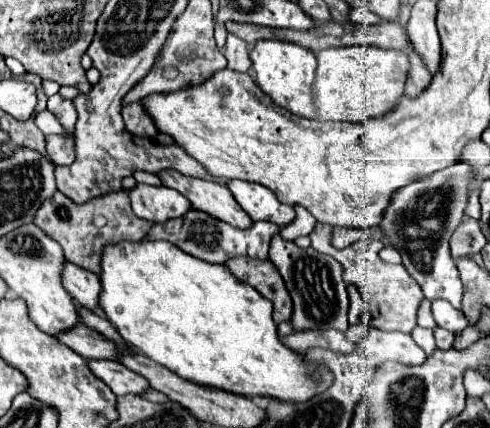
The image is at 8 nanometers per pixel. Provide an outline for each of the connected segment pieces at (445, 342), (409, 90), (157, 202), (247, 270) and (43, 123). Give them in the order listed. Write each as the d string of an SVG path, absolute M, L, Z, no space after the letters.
M435 327L433 331L435 331L437 347L439 347L441 351L447 351L447 349L453 347L453 341L455 341L455 335L453 335L453 333L449 333L447 329L441 329L441 327Z
M415 51L407 53L407 57L409 57L409 63L411 63L411 69L409 69L409 75L407 75L405 93L413 97L415 93L421 93L421 91L429 85L429 81L431 81L431 73L429 73L425 61L423 61Z
M139 183L133 189L125 189L125 191L131 199L131 207L135 215L147 221L163 223L173 217L183 217L183 213L191 209L187 197L183 197L181 193L165 185L153 187L153 185Z
M231 259L227 261L231 273L247 285L253 285L263 297L273 301L273 319L275 323L289 321L293 313L293 301L289 291L285 289L285 281L279 275L277 267L271 261L247 261L247 259Z
M43 111L43 113L39 113L37 117L35 117L35 121L37 121L37 127L45 133L45 135L51 135L51 133L61 133L63 131L63 127L59 125L59 121L53 117L53 113L49 113L49 111Z

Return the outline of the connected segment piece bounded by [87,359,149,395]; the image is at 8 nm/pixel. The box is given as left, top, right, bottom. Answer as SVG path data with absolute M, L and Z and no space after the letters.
M89 359L87 361L89 369L107 383L107 387L115 393L115 395L123 395L123 393L135 393L141 395L149 383L145 377L133 373L131 369L127 369L125 365L121 365L119 361L99 361L99 359Z

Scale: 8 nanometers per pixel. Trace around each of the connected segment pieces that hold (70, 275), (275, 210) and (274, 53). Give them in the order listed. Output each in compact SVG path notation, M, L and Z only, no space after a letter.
M71 261L63 263L61 283L71 293L71 297L87 309L97 311L99 301L99 277L83 267L77 267Z
M229 179L227 181L229 191L233 193L235 201L243 207L243 211L249 213L253 221L273 221L279 227L285 227L289 221L295 219L295 211L291 205L281 203L267 187L241 181L241 179Z
M259 39L253 43L249 57L253 63L255 83L261 87L265 95L271 97L271 101L275 101L275 105L299 117L315 119L315 107L311 101L311 85L313 85L317 63L315 63L313 51L295 43L279 41L279 39Z

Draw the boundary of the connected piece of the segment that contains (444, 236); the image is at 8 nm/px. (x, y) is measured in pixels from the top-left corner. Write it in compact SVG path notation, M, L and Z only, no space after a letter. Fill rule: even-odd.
M461 161L447 169L441 169L439 173L433 173L423 181L417 181L415 185L407 185L399 189L399 193L395 193L391 205L387 207L385 219L379 225L389 237L389 245L395 245L399 249L403 265L421 285L425 297L429 301L447 299L457 309L461 309L463 287L459 271L449 253L449 237L455 231L455 227L461 223L461 217L465 213L467 185L471 181L473 181L471 167L465 161ZM407 227L419 227L425 233L425 237L411 237L411 235L407 237L405 235Z

